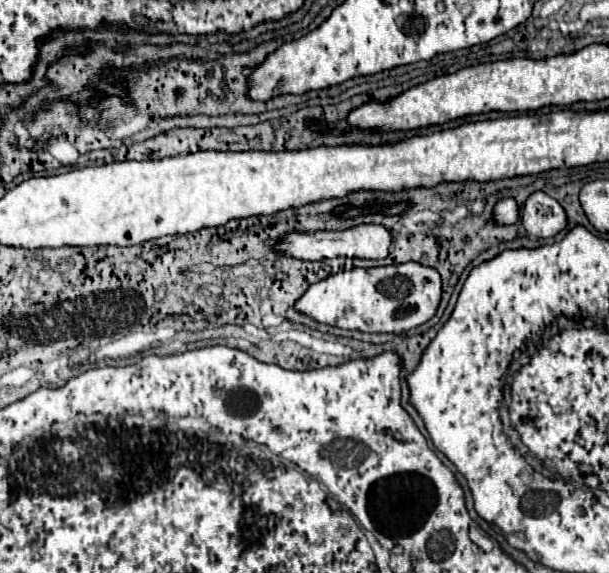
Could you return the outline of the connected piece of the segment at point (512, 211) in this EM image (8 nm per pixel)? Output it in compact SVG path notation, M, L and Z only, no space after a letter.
M505 198L495 206L495 220L501 224L513 224L517 220L519 208L513 198Z

